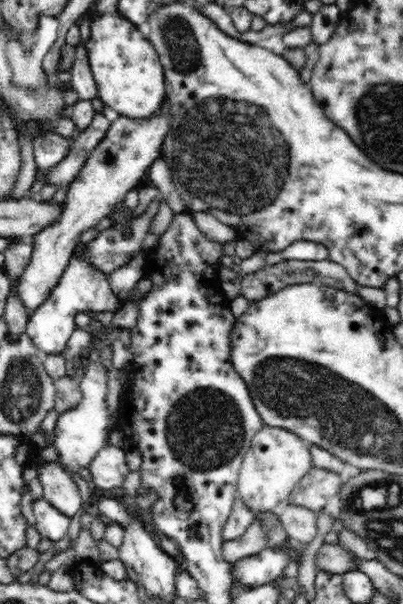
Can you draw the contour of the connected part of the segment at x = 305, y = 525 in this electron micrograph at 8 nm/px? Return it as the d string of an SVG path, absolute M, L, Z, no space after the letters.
M284 504L278 510L278 517L283 529L290 539L303 547L316 536L316 514L309 508L300 505Z

